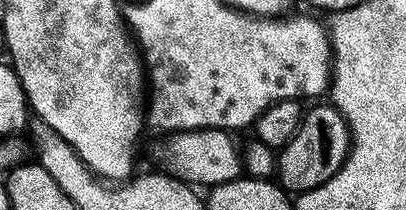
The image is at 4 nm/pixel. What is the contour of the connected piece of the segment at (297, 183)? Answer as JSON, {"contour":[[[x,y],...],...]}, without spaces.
{"contour":[[[329,102],[307,107],[302,113],[302,121],[287,144],[276,156],[276,180],[287,193],[307,192],[332,178],[350,153],[350,128],[346,119]]]}

